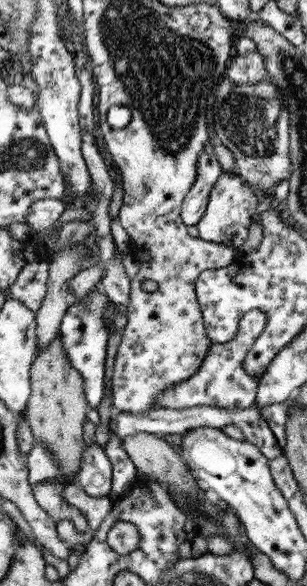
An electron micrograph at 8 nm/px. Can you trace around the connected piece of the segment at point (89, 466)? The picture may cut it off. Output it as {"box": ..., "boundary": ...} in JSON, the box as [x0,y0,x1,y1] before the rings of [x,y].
{"box":[75,446,112,496],"boundary":[[[85,446],[75,480],[89,495],[108,496],[112,491],[112,462],[101,446]]]}

